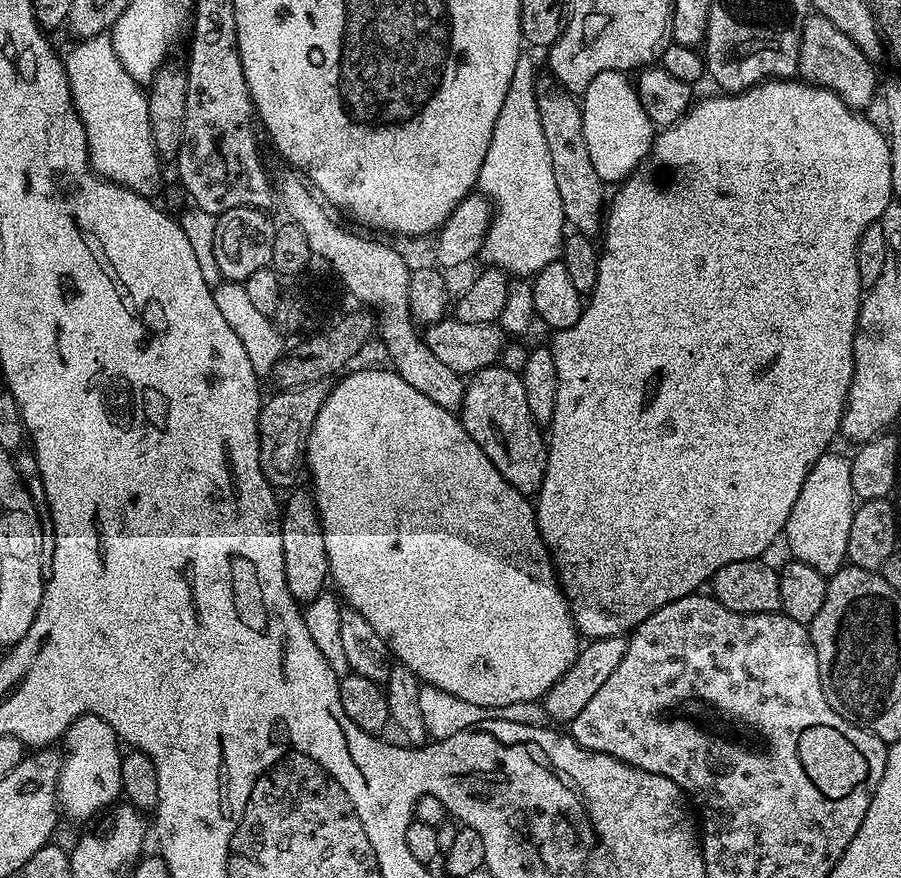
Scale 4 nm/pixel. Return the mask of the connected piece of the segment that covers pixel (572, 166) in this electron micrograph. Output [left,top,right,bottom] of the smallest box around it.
[534,74,606,238]

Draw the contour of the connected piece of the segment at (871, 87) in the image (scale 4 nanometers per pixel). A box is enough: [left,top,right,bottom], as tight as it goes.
[799,14,878,110]

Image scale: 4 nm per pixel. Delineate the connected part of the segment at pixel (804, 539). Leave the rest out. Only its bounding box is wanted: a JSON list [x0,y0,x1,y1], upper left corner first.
[782,450,858,577]

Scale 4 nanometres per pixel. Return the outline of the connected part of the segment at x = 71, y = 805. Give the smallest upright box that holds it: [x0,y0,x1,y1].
[56,716,122,821]

